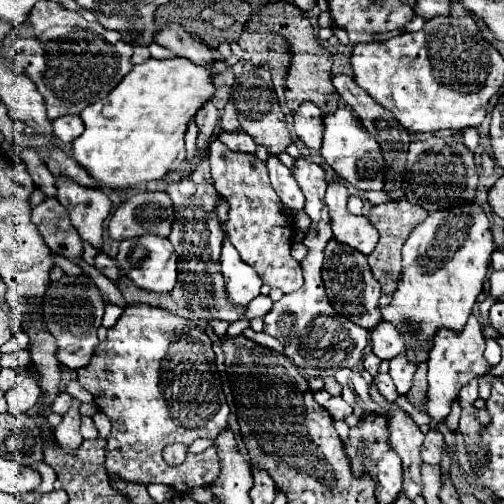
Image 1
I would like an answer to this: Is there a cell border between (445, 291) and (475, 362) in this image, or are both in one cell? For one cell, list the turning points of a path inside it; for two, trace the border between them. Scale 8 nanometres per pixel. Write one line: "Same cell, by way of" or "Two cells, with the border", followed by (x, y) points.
Two cells, with the border (427, 362), (430, 350), (434, 347), (433, 339), (437, 333), (441, 329), (447, 329), (448, 332), (456, 334), (462, 333), (468, 318), (473, 314)

